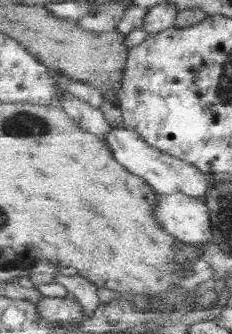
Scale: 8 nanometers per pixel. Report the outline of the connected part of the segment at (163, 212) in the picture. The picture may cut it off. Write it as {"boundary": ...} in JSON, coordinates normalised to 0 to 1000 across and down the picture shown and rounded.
{"boundary":[[[754,578],[677,596],[677,659],[772,722],[849,734],[918,725],[909,629],[892,605]]]}

